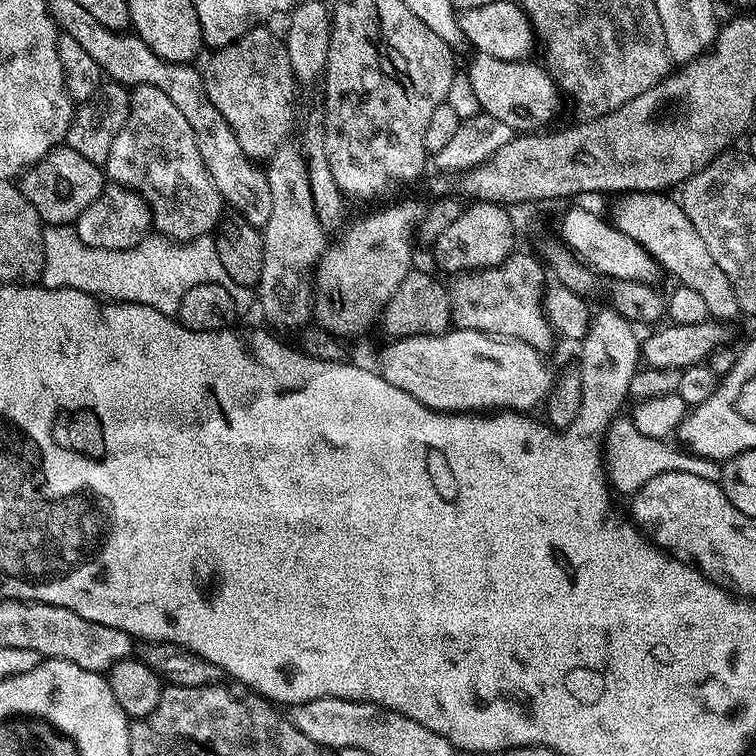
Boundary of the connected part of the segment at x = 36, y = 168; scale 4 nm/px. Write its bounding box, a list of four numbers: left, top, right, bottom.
[18,146,106,226]

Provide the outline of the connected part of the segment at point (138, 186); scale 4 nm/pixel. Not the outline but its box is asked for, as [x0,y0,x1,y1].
[102,84,226,242]

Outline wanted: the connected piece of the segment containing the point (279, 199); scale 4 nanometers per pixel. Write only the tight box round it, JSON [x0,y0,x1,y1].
[258,146,326,328]

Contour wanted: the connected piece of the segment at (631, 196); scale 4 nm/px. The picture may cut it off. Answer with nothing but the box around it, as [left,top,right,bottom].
[616,191,740,322]

